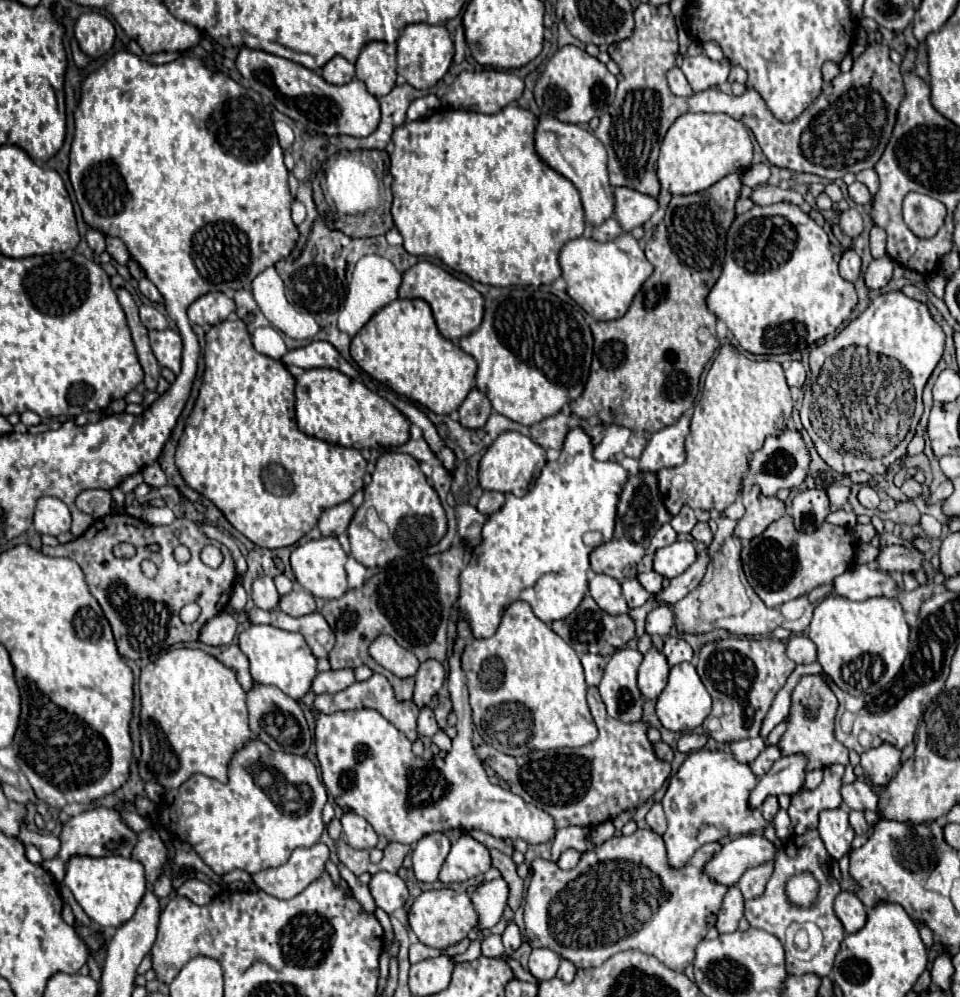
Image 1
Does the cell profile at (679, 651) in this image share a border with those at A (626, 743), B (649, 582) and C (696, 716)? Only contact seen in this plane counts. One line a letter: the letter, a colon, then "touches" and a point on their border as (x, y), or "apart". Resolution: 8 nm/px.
A: apart
B: apart
C: touches (682, 662)

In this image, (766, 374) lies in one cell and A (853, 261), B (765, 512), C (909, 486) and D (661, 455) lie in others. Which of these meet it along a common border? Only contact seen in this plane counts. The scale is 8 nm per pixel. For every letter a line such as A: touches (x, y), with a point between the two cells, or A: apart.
A: apart
B: touches (740, 486)
C: apart
D: touches (683, 447)

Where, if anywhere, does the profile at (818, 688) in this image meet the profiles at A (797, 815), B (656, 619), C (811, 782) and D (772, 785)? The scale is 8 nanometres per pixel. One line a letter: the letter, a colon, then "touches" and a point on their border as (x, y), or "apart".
A: touches (834, 764)
B: apart
C: touches (813, 769)
D: touches (798, 755)

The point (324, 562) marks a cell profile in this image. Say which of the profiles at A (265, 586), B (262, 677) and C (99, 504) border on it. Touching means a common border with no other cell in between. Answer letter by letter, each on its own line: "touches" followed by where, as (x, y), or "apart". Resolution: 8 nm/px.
A: apart
B: apart
C: apart

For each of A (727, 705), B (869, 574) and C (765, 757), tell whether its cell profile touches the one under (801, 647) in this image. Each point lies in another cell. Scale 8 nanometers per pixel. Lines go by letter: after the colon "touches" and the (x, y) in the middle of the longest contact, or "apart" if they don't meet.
A: touches (788, 656)
B: apart
C: apart

